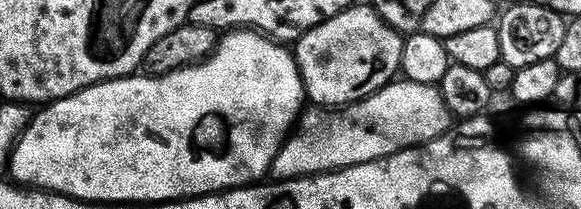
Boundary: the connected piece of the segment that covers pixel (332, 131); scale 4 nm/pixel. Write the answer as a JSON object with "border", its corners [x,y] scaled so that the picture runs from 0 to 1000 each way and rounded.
{"border":[[[676,378],[635,464],[621,483],[566,531],[558,512],[537,512],[518,536],[513,593],[489,665],[489,689],[468,766],[466,842],[475,856],[534,847],[539,828],[570,828],[575,809],[594,809],[597,789],[614,789],[632,770],[651,770],[670,751],[688,713],[707,713],[711,694],[728,694],[759,651],[775,584],[771,517],[757,464],[750,407],[728,407],[701,378]]]}

